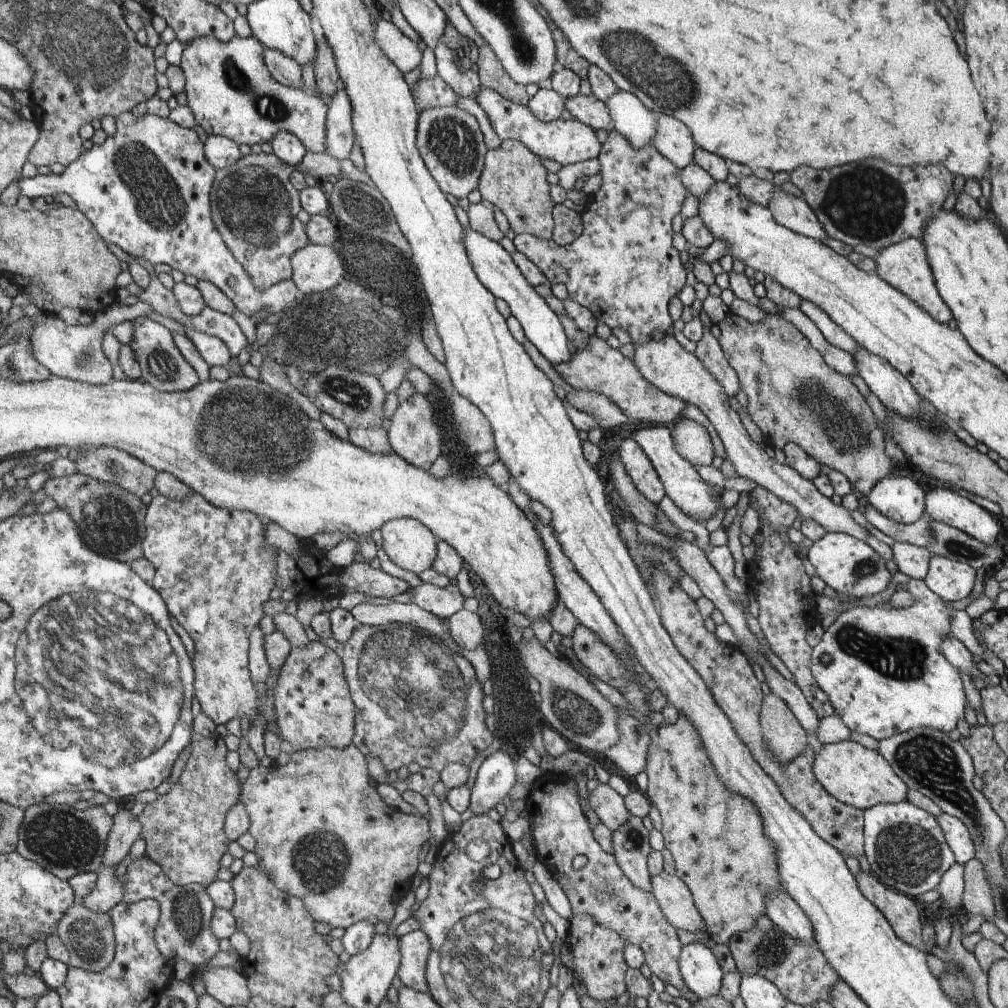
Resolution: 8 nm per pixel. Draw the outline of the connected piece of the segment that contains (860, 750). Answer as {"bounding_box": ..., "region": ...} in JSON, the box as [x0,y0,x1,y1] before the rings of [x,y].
{"bounding_box":[812,740,908,811],"region":[[[853,740],[824,743],[816,752],[812,765],[815,779],[822,788],[844,804],[865,811],[880,803],[907,800],[908,787],[894,772],[890,763],[875,749],[869,749]]]}

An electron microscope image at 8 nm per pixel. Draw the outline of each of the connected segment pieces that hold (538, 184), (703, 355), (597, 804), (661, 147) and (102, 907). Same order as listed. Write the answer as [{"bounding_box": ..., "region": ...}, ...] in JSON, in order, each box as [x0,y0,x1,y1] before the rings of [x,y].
[{"bounding_box":[478,139,554,240],"region":[[[512,139],[503,140],[495,149],[489,150],[485,172],[478,186],[481,200],[502,211],[514,234],[533,234],[539,239],[552,240],[554,202],[550,198],[550,185],[546,180],[546,167],[540,157],[525,145]]]},{"bounding_box":[695,330,741,397],"region":[[[708,330],[703,332],[703,337],[697,342],[695,354],[705,363],[710,374],[713,374],[721,386],[725,387],[726,394],[730,397],[738,394],[741,384],[738,384],[737,371],[733,369],[733,366],[730,366],[720,340],[716,339]]]},{"bounding_box":[589,783,631,831],"region":[[[600,783],[589,792],[589,806],[611,831],[621,828],[629,820],[631,813],[621,796],[608,783]]]},{"bounding_box":[653,113,696,168],"region":[[[653,113],[658,120],[654,146],[679,168],[692,165],[696,142],[691,130],[680,119]]]},{"bounding_box":[80,866,125,913],"region":[[[116,866],[110,867],[101,867],[97,873],[97,885],[94,887],[94,890],[89,895],[86,895],[80,902],[86,908],[89,908],[92,912],[95,913],[108,913],[116,905],[120,905],[124,902],[125,898],[125,882],[124,876],[121,879],[116,877]]]}]

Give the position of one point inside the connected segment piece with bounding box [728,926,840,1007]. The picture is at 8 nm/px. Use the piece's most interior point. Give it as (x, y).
(800, 970)

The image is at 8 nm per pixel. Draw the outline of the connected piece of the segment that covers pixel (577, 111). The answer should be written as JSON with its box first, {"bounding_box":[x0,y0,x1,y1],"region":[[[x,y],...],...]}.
{"bounding_box":[565,94,612,130],"region":[[[578,94],[565,99],[565,108],[576,120],[586,123],[594,130],[612,129],[612,119],[606,103],[592,94],[588,96]]]}

